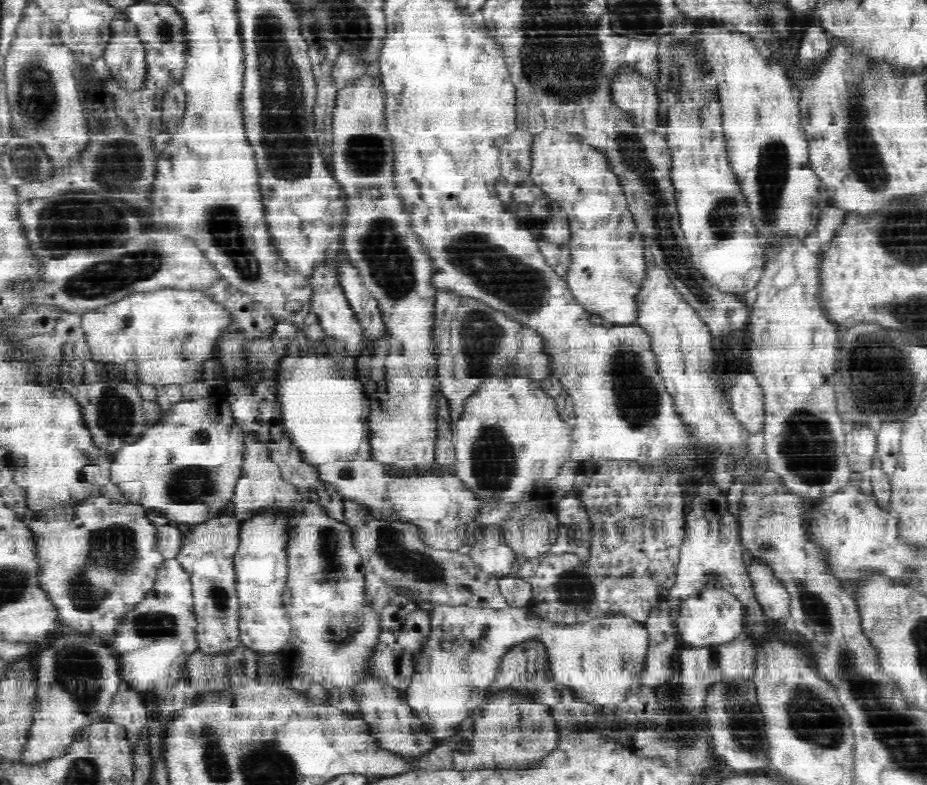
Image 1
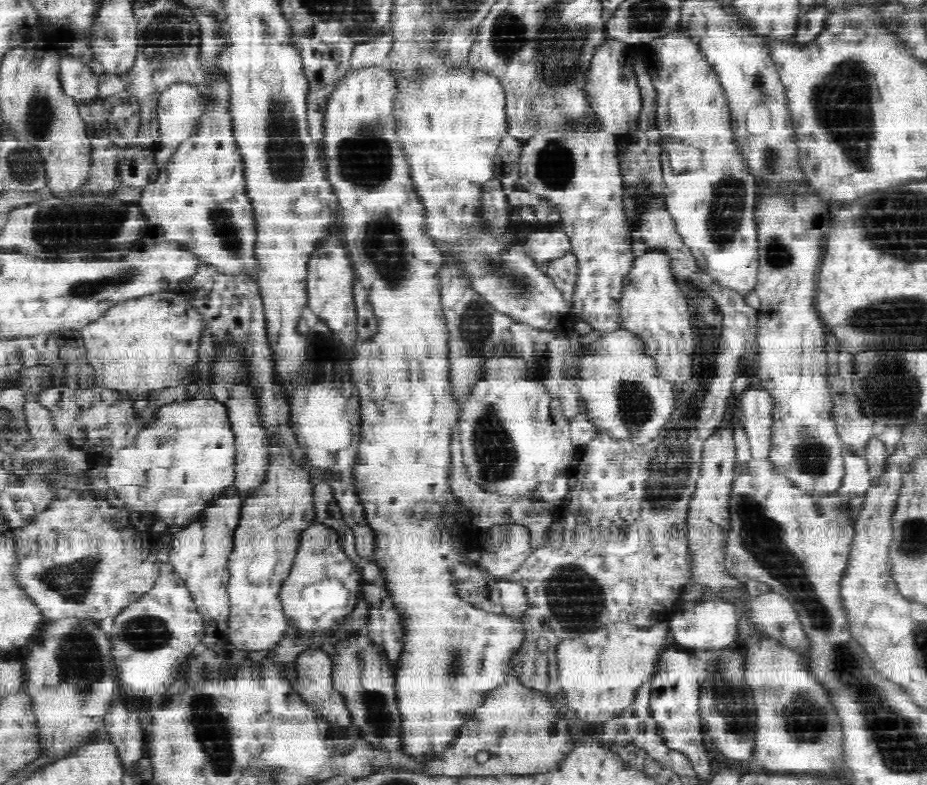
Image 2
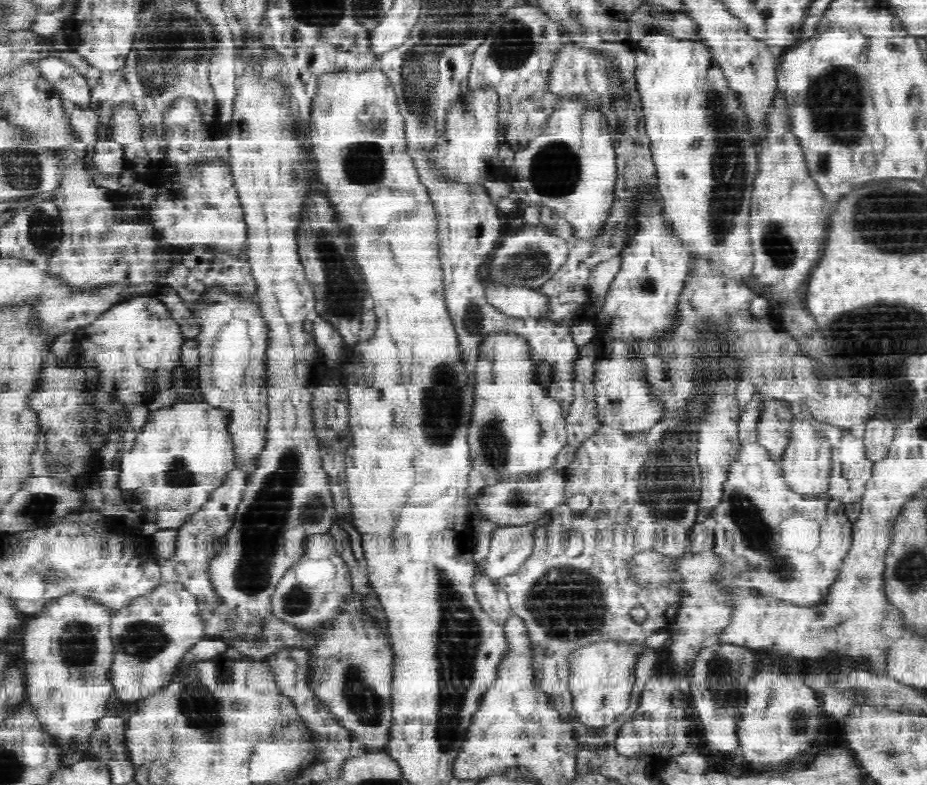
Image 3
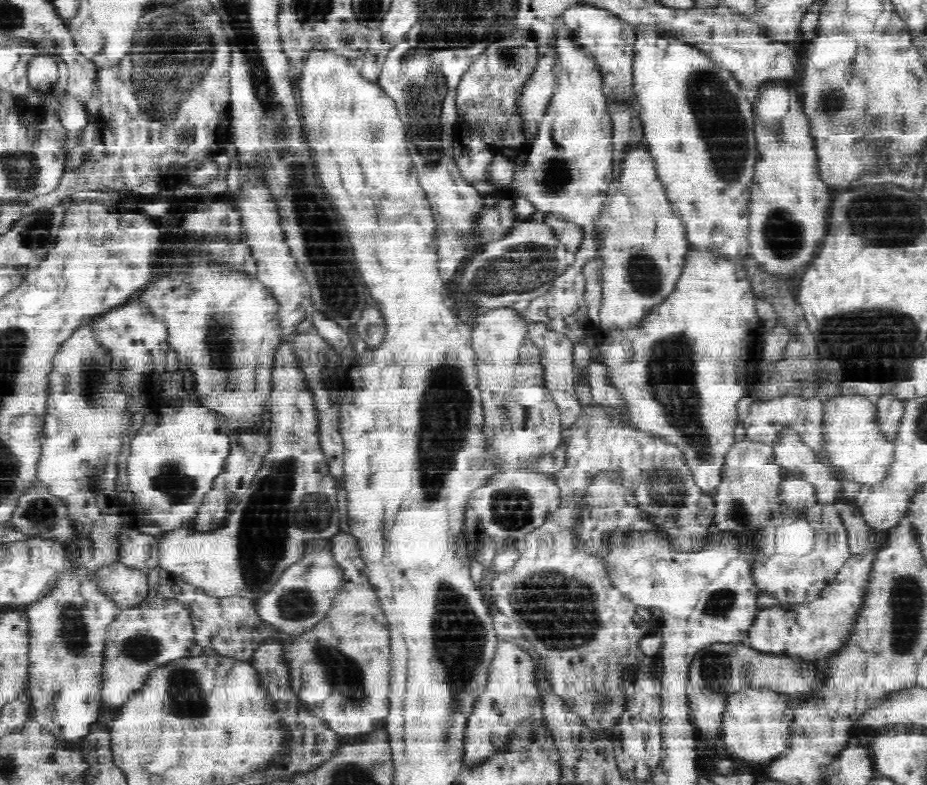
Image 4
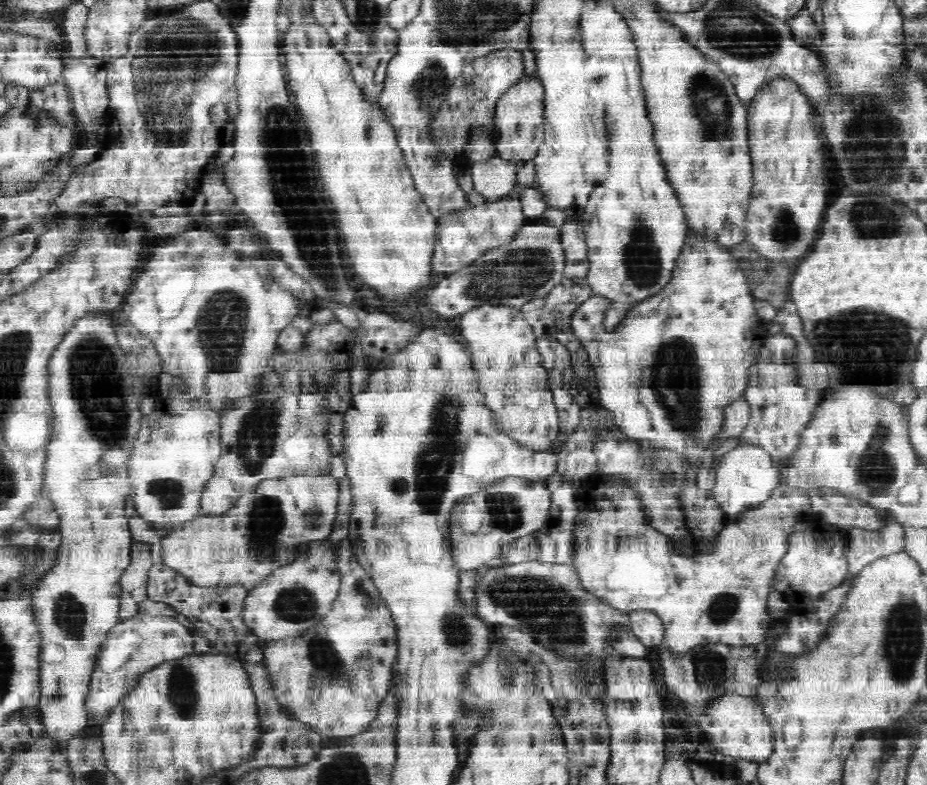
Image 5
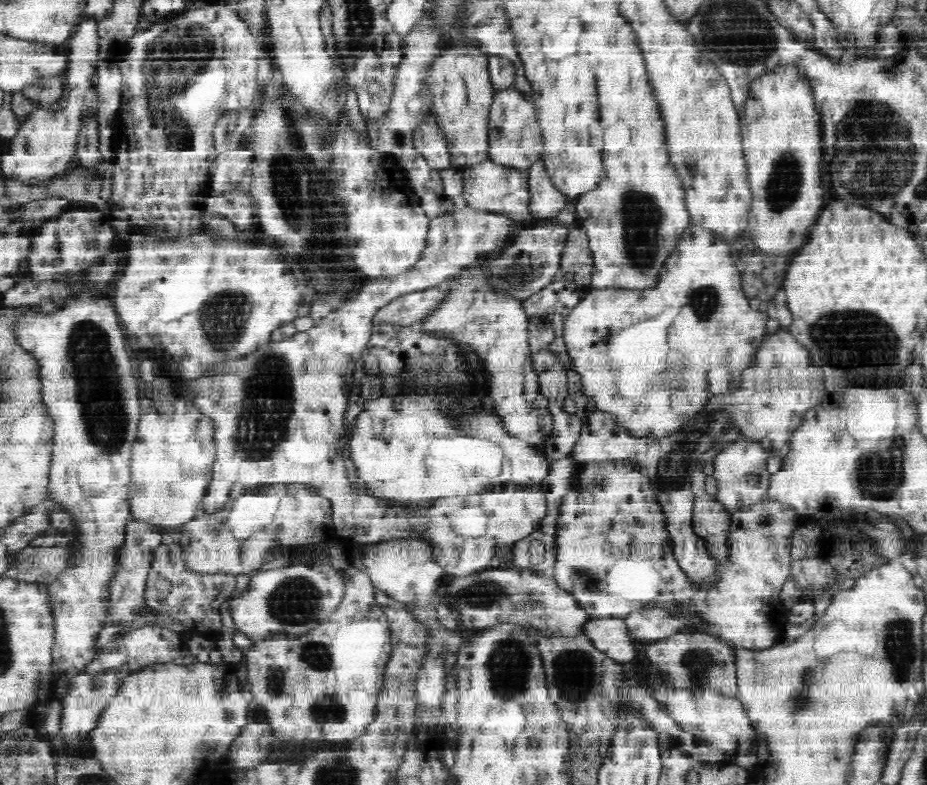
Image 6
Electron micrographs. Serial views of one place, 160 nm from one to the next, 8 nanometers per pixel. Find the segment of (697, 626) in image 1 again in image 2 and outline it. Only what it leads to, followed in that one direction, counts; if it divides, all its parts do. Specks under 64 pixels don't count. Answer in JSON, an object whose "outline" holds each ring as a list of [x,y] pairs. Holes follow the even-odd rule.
{"outline":[[[724,597],[703,600],[687,609],[676,612],[670,620],[670,634],[680,648],[687,648],[692,652],[719,650],[733,645],[741,640],[739,622],[741,618],[737,607]]]}

